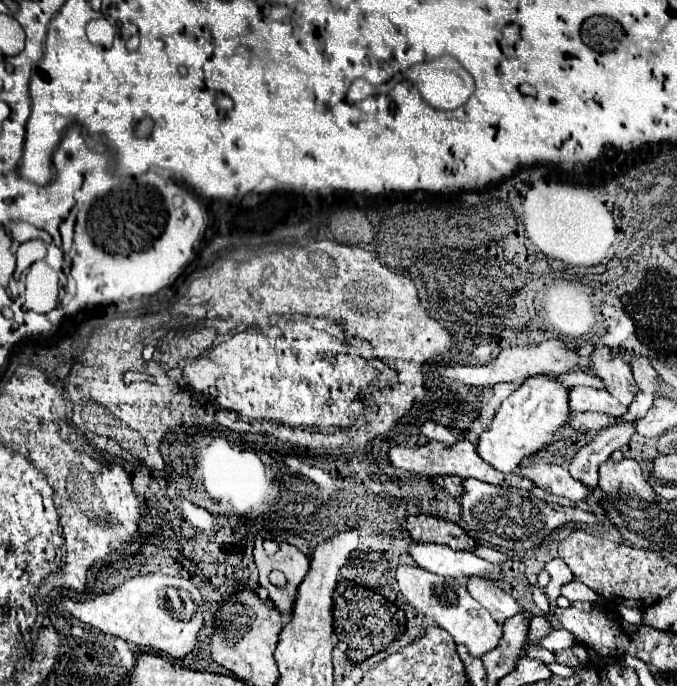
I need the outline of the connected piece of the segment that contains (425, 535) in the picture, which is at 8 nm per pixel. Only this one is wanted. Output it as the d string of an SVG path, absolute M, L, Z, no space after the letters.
M409 515L405 521L405 527L413 541L417 543L441 543L449 545L453 549L465 549L471 551L475 543L473 537L469 537L459 525L445 521L441 517L431 515Z

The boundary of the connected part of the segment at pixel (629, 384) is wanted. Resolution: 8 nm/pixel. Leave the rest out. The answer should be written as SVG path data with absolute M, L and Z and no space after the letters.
M599 345L589 355L591 371L605 383L605 391L619 399L623 405L629 405L637 393L631 367L621 353L613 353L611 347Z

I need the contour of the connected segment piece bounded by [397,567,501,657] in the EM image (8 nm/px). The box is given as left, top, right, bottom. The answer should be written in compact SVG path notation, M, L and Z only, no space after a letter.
M397 567L397 585L403 597L417 611L435 619L435 623L443 627L455 639L457 645L465 645L473 657L481 657L499 645L501 625L497 625L489 611L483 605L479 605L457 581L431 575L429 571L419 567Z

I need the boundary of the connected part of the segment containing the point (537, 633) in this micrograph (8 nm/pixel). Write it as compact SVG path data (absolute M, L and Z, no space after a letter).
M533 617L531 619L531 631L529 631L529 637L527 637L527 641L525 641L525 645L533 645L533 641L537 641L539 637L543 637L543 635L547 635L547 633L551 633L551 625L549 625L549 621L545 619L545 617Z

